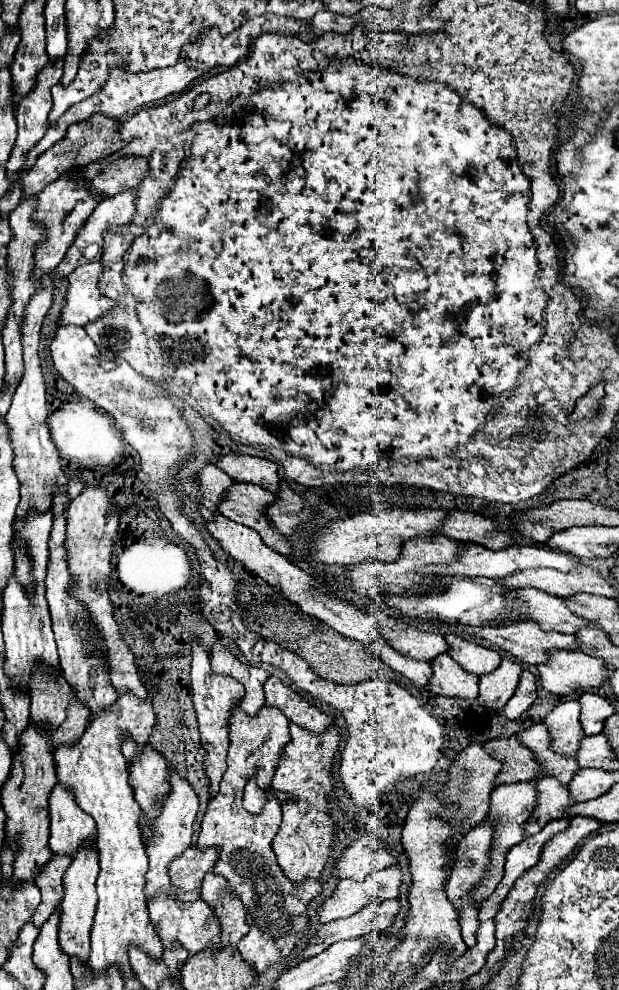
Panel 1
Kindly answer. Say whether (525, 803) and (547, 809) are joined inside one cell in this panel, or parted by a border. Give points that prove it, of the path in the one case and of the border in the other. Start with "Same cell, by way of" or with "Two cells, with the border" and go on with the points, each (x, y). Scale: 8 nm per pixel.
Two cells, with the border (526, 836), (524, 832), (525, 825), (527, 824), (528, 818), (531, 817), (533, 811), (535, 811), (536, 806), (538, 805), (538, 789), (535, 781)

